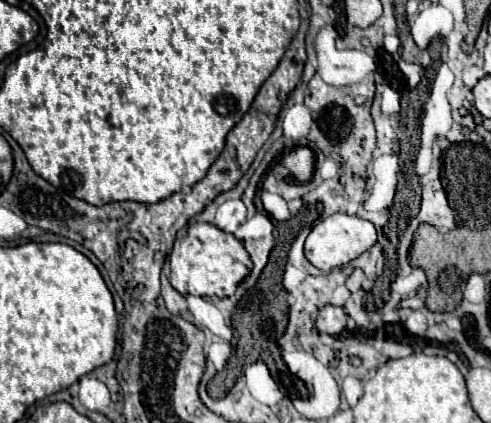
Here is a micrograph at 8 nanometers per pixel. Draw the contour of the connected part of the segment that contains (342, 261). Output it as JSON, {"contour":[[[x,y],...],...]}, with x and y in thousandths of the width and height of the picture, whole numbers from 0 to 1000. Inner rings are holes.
{"contour":[[[686,501],[686,506],[666,511],[662,520],[654,520],[650,530],[637,534],[633,553],[621,567],[621,605],[642,634],[670,643],[682,629],[711,624],[715,615],[735,605],[743,591],[752,591],[764,572],[768,572],[768,548],[756,525],[727,515],[727,511]]]}

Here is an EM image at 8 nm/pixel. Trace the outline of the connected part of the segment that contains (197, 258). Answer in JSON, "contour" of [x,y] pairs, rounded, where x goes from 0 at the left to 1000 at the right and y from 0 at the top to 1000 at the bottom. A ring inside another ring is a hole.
{"contour":[[[422,525],[389,530],[377,548],[360,558],[344,624],[348,624],[344,667],[360,690],[369,690],[373,700],[401,695],[401,700],[446,700],[446,704],[475,700],[483,671],[515,634],[511,605],[499,591],[499,582],[475,553],[462,553],[446,544],[438,530]]]}

